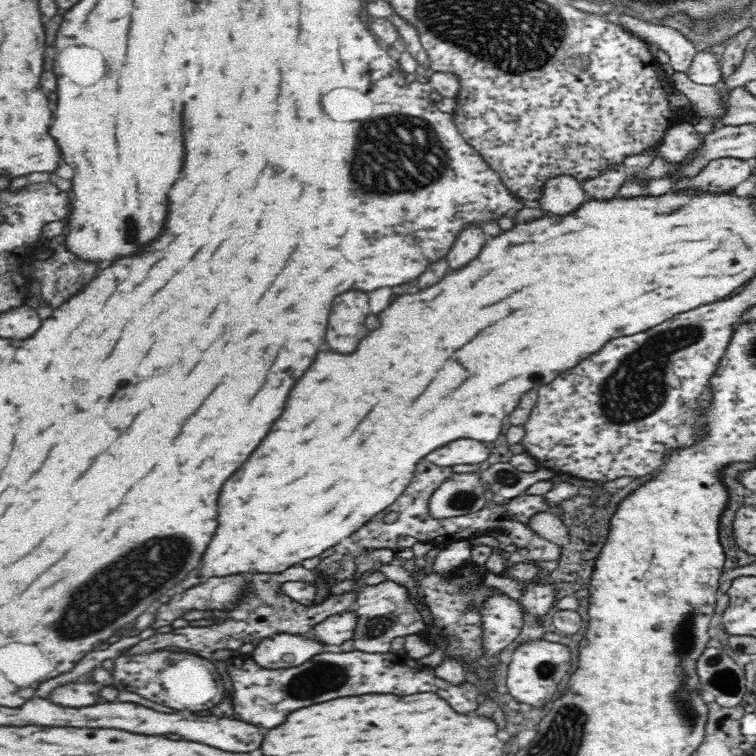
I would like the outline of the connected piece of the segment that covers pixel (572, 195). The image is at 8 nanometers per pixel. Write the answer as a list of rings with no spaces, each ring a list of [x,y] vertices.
[[[558,174],[544,180],[539,198],[543,212],[551,214],[568,214],[576,210],[586,198],[579,180],[571,174]]]

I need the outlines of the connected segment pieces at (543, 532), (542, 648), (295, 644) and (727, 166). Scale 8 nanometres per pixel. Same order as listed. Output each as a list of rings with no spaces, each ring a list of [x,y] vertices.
[[[556,511],[536,512],[530,516],[528,527],[539,538],[544,538],[552,544],[563,547],[570,541],[569,530]]]
[[[527,639],[521,642],[514,650],[509,652],[510,662],[507,665],[505,695],[508,699],[514,699],[519,703],[530,704],[534,708],[544,706],[550,702],[554,690],[558,688],[558,682],[566,676],[570,670],[572,654],[567,645],[559,642],[550,642],[546,639]]]
[[[311,633],[274,634],[255,642],[256,648],[246,658],[264,669],[290,668],[304,664],[312,656],[324,652],[326,645],[313,638]]]
[[[729,156],[716,158],[707,164],[700,174],[692,178],[680,179],[674,190],[680,188],[693,188],[694,190],[730,190],[736,188],[740,182],[748,180],[750,176],[750,162]]]

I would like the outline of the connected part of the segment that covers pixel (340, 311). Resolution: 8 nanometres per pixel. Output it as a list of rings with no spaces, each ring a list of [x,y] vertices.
[[[354,290],[340,294],[328,318],[326,344],[340,354],[350,354],[352,350],[356,350],[358,342],[366,336],[364,320],[368,314],[368,294]]]

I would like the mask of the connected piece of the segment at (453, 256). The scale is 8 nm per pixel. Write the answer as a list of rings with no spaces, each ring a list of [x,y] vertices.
[[[466,225],[466,228],[458,234],[456,246],[452,246],[446,260],[450,262],[452,268],[460,268],[468,264],[472,258],[476,258],[476,254],[480,254],[484,242],[486,242],[486,234],[481,225]]]

